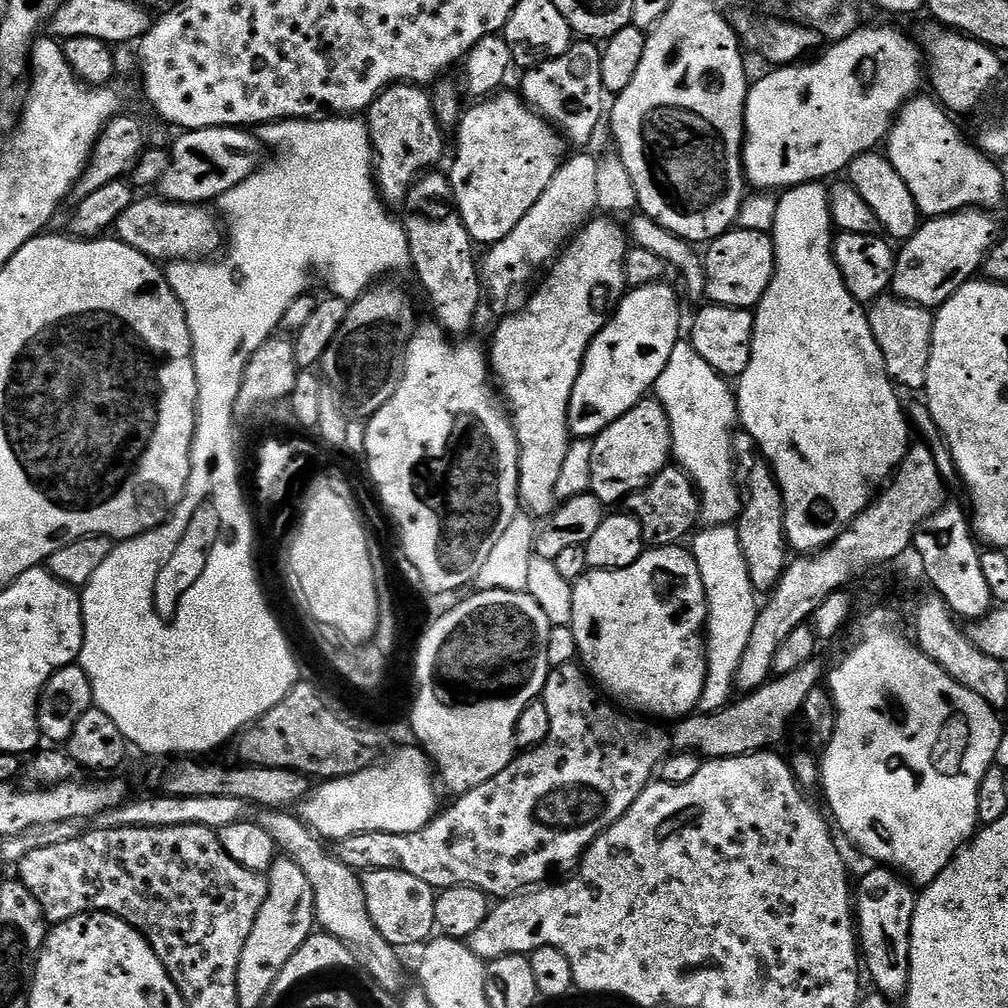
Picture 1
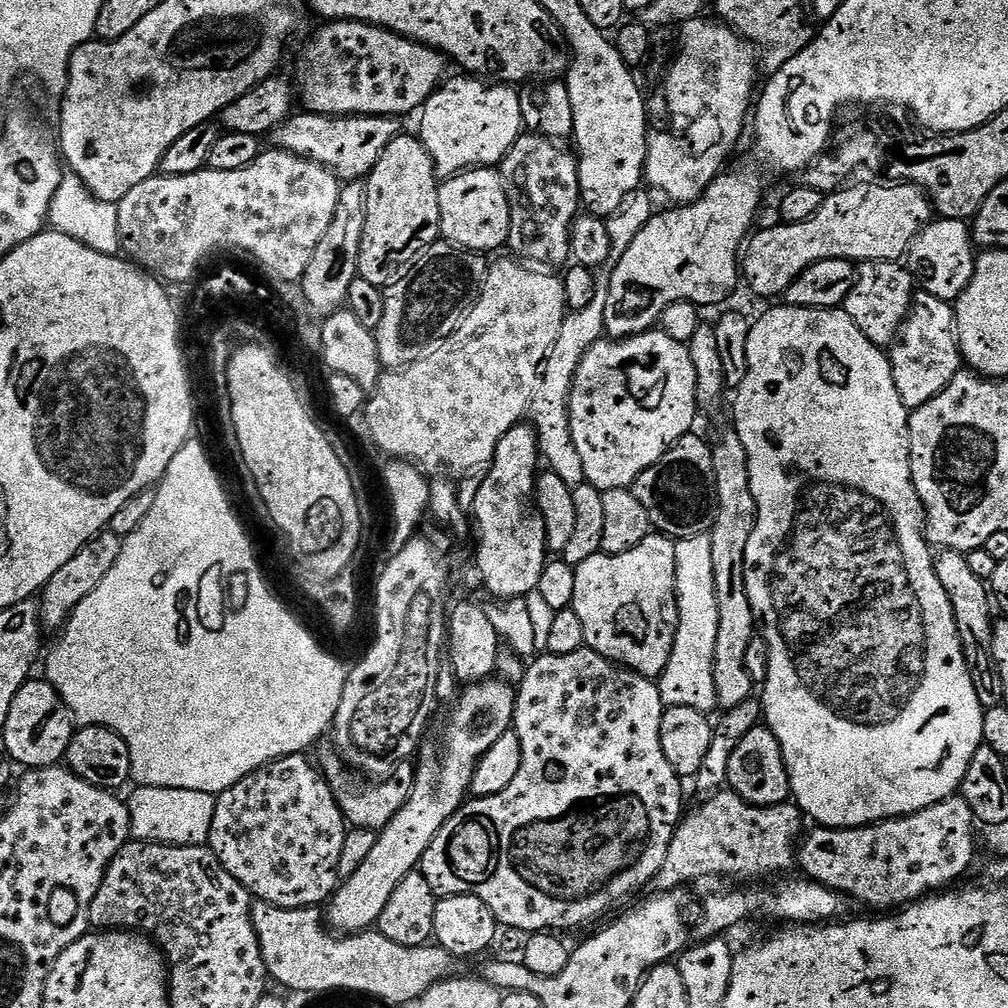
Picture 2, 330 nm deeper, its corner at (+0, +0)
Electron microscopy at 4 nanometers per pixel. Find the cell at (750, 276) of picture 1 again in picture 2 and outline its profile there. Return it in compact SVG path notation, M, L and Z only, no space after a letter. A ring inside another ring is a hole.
M860 182L855 186L841 187L840 191L824 196L824 205L806 222L786 224L776 222L773 228L764 228L747 241L742 252L742 280L756 296L783 297L785 290L814 262L830 258L842 258L853 262L865 260L894 260L907 257L910 242L933 219L931 200L915 184L885 184L883 182Z

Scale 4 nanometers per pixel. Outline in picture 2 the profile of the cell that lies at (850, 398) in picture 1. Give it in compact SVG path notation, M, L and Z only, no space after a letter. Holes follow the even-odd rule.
M780 302L780 303L777 303L777 304L780 304L780 305L778 305L778 306L777 306L777 308L772 308L772 309L770 309L770 310L769 310L769 312L764 312L764 313L762 313L762 314L761 314L761 316L760 316L760 317L758 317L758 318L757 318L757 320L755 320L755 319L753 319L753 320L752 320L752 321L751 321L751 325L752 325L752 329L751 329L751 330L750 330L750 334L749 334L749 335L748 335L748 341L747 341L747 342L746 342L746 362L747 362L747 363L748 363L748 369L747 369L747 370L746 370L746 378L742 378L742 382L741 382L741 383L740 383L740 386L739 386L739 388L737 388L737 389L735 389L735 392L734 392L734 396L736 396L736 401L734 401L734 402L733 402L733 404L732 404L732 416L733 416L733 418L734 418L734 419L736 419L736 421L734 421L734 427L735 427L735 430L736 430L736 433L737 433L737 434L738 434L738 438L739 438L739 439L740 439L740 441L741 441L741 442L742 442L742 446L743 446L743 447L744 447L744 449L745 449L745 450L746 450L746 458L747 458L747 459L748 459L748 473L749 473L749 474L750 474L750 490L751 490L751 491L752 491L752 493L753 493L753 494L754 494L754 502L755 502L755 503L756 503L756 525L755 525L755 526L754 526L754 530L753 530L753 531L752 531L752 533L751 533L751 534L750 534L750 542L746 542L746 558L745 558L745 559L744 559L744 573L745 573L745 574L746 574L746 594L747 594L747 595L748 595L748 597L749 597L749 598L750 598L750 606L751 606L751 607L752 607L752 609L753 609L753 610L754 610L754 618L755 618L755 619L756 619L756 622L757 622L757 625L758 625L758 628L759 628L759 631L760 631L760 632L761 632L761 633L762 633L762 635L763 635L763 637L764 637L764 641L765 641L765 642L767 642L767 643L768 643L768 653L769 653L769 654L770 654L770 662L769 662L769 663L768 663L768 677L766 677L766 678L765 678L765 680L764 680L764 682L763 682L763 685L762 685L762 691L764 691L764 696L763 696L763 695L762 695L762 720L763 720L763 723L764 723L764 724L765 724L765 725L766 725L766 727L768 727L768 729L770 729L770 730L771 730L771 732L772 732L772 733L773 733L773 734L774 734L774 738L778 738L778 742L779 742L779 743L780 743L780 745L781 745L781 746L782 746L782 754L783 754L783 755L784 755L784 765L785 765L785 766L786 766L786 770L787 770L787 771L788 771L788 781L789 781L789 782L790 782L790 786L791 786L791 787L792 787L792 791L791 791L791 793L790 793L790 796L791 796L791 799L792 799L792 800L793 800L793 801L794 801L794 803L795 803L795 805L796 805L796 807L797 807L797 808L799 808L799 809L800 809L800 811L801 811L801 813L803 813L803 815L804 815L804 816L805 816L805 817L807 817L807 819L808 819L808 816L809 816L809 818L810 818L810 819L812 819L812 820L816 820L816 821L812 821L812 822L815 822L815 823L816 823L816 824L817 824L817 825L820 825L820 826L823 826L823 827L826 827L826 828L865 828L865 826L866 826L866 825L868 825L868 824L880 824L880 823L881 823L881 822L882 822L882 821L883 821L883 820L897 820L897 819L898 819L898 818L899 818L899 817L900 817L900 816L909 816L909 815L910 815L910 814L914 814L914 813L915 813L915 812L917 812L917 811L918 811L918 810L926 810L926 806L934 806L934 805L935 805L935 804L937 804L937 803L938 803L938 802L942 802L942 801L943 801L943 800L945 800L945 799L946 799L946 798L950 798L950 797L951 797L951 796L955 796L955 795L957 795L957 793L959 793L959 790L960 790L960 783L961 783L961 782L963 782L963 781L964 781L964 779L965 779L965 778L966 778L966 769L968 769L968 767L969 767L969 766L970 766L970 758L974 758L974 754L975 754L975 753L976 753L976 752L977 752L977 751L978 751L978 749L980 749L980 746L981 746L981 744L983 744L983 743L984 743L984 735L983 735L983 734L982 734L982 722L983 722L983 721L984 721L984 710L985 710L985 709L984 709L984 708L983 708L983 706L981 706L981 705L980 705L980 703L979 703L979 702L978 702L978 694L974 694L974 682L973 682L973 681L972 681L972 679L971 679L971 678L970 678L970 670L969 670L969 669L968 669L968 667L967 667L967 666L966 666L966 658L965 658L965 657L964 657L964 651L963 651L963 650L962 650L962 642L961 642L961 641L960 641L960 639L959 639L959 638L958 638L958 626L957 626L957 625L956 625L956 623L955 623L955 622L954 622L954 610L953 610L953 609L952 609L952 603L951 603L951 602L950 602L950 598L946 598L946 590L942 590L942 582L938 582L938 574L937 574L937 573L936 573L936 565L935 565L935 563L934 563L934 552L933 552L933 549L932 549L932 548L931 548L931 547L930 547L930 545L929 545L929 543L928 543L928 541L927 541L927 539L926 539L926 532L925 532L925 529L924 529L924 528L923 528L923 527L922 527L922 509L921 509L921 506L920 506L920 499L919 499L919 498L918 498L918 494L917 494L917 493L916 493L916 491L915 491L915 490L914 490L914 486L913 486L913 485L912 485L912 471L911 471L911 470L910 470L910 430L909 430L909 429L908 429L908 417L909 417L909 415L910 415L910 410L909 410L909 408L907 408L907 407L906 407L906 406L905 406L905 405L904 405L904 403L903 403L903 402L902 402L902 398L898 398L898 386L894 386L894 378L893 378L893 377L892 377L892 362L891 362L891 359L890 359L890 356L889 356L889 353L888 353L888 352L887 352L887 351L885 351L885 349L884 349L884 348L883 348L883 347L881 347L881 345L879 345L879 344L875 344L875 343L874 343L874 342L870 342L870 338L866 338L866 334L862 334L862 330L858 330L858 326L854 326L854 318L850 318L850 314L846 314L846 313L845 313L845 312L844 312L844 309L843 309L843 307L838 307L838 308L803 308L803 307L802 307L802 306L794 306L794 305L793 305L793 304L789 304L789 303L787 303L787 302Z

